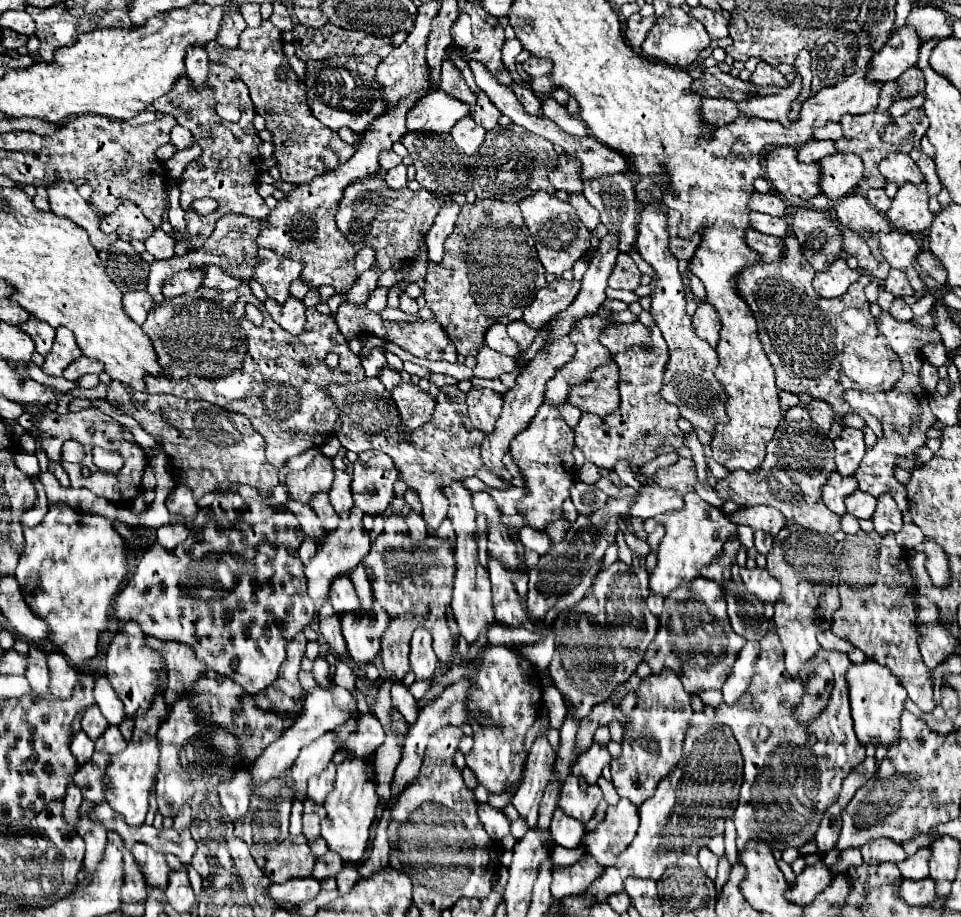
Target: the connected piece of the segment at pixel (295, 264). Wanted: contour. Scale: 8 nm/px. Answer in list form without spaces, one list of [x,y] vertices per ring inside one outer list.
[[[260,249],[258,257],[260,263],[254,267],[252,279],[256,279],[264,287],[270,299],[274,299],[278,305],[284,305],[288,299],[290,283],[300,277],[300,261],[276,257],[276,253],[272,253],[270,249]]]

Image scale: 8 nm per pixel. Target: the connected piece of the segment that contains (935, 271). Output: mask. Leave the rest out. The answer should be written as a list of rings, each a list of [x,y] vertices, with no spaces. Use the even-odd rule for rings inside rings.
[[[920,253],[918,255],[918,263],[920,267],[938,283],[938,285],[944,285],[944,269],[940,269],[940,263],[932,257],[932,253]]]

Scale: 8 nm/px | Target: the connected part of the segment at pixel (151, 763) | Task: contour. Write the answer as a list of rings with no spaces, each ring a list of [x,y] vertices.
[[[133,729],[132,741],[128,743],[128,747],[116,755],[112,755],[110,765],[106,769],[106,781],[108,781],[108,789],[104,793],[106,803],[118,811],[124,821],[130,827],[140,827],[146,819],[146,811],[148,811],[148,797],[150,797],[150,789],[154,785],[154,777],[158,771],[158,741],[156,733],[140,733],[138,729]]]

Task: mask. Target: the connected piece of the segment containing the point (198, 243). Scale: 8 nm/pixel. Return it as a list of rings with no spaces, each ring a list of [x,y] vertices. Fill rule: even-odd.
[[[210,63],[208,79],[204,87],[196,89],[192,83],[188,83],[186,75],[180,75],[180,79],[172,85],[172,89],[159,97],[153,103],[157,112],[174,115],[178,124],[190,130],[196,143],[202,147],[202,153],[198,159],[194,159],[186,171],[182,173],[178,187],[180,187],[180,207],[184,209],[184,219],[186,219],[186,231],[180,233],[176,230],[174,233],[175,243],[189,238],[192,241],[190,251],[196,251],[204,245],[204,241],[210,237],[214,231],[214,225],[220,217],[224,215],[248,215],[254,219],[264,219],[270,209],[264,203],[264,199],[258,195],[258,185],[260,185],[260,155],[258,155],[258,145],[262,143],[252,119],[256,115],[254,104],[250,99],[248,87],[240,81],[240,77],[226,65]],[[230,101],[236,103],[242,111],[242,117],[238,123],[228,123],[220,119],[214,111],[216,103]],[[210,197],[218,203],[218,209],[210,215],[198,215],[192,213],[192,203],[196,199]]]

